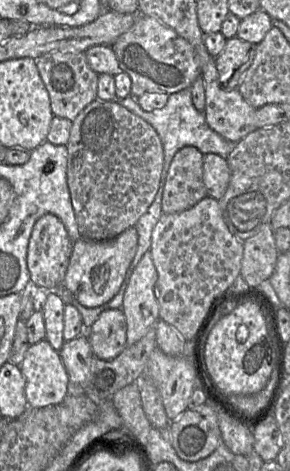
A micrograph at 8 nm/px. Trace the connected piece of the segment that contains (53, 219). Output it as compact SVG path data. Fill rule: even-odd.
M47 213L36 221L28 240L26 255L30 284L34 290L52 290L62 283L72 246L73 242L57 216Z

